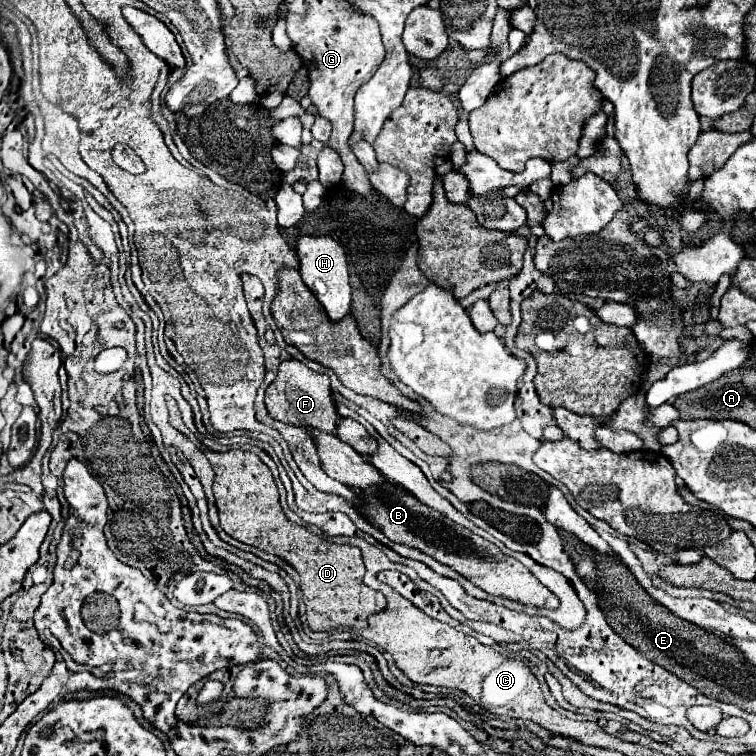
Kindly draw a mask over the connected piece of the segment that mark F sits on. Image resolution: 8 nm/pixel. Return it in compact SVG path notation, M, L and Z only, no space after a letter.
M288 359L280 363L276 379L266 389L266 409L274 419L282 423L290 423L290 425L304 427L304 429L312 427L324 433L332 433L340 419L340 415L336 413L334 401L332 401L328 375L314 373L296 359Z

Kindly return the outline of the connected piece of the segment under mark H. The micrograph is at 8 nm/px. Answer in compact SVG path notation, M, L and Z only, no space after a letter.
M304 235L296 245L300 259L300 275L306 287L316 295L316 299L326 309L330 321L342 321L350 313L350 281L348 281L348 263L344 249L332 237L310 237Z

